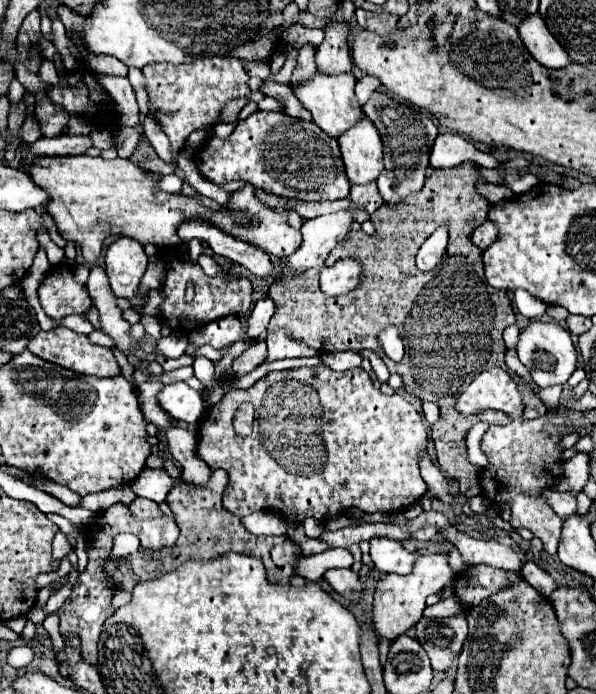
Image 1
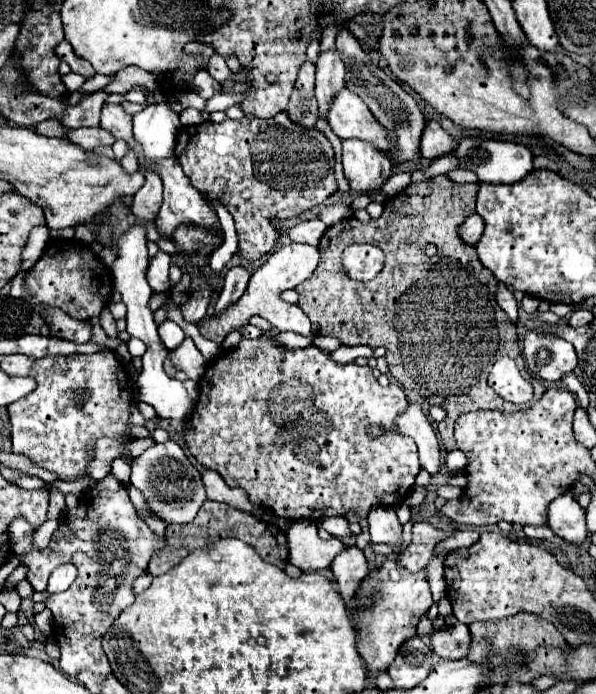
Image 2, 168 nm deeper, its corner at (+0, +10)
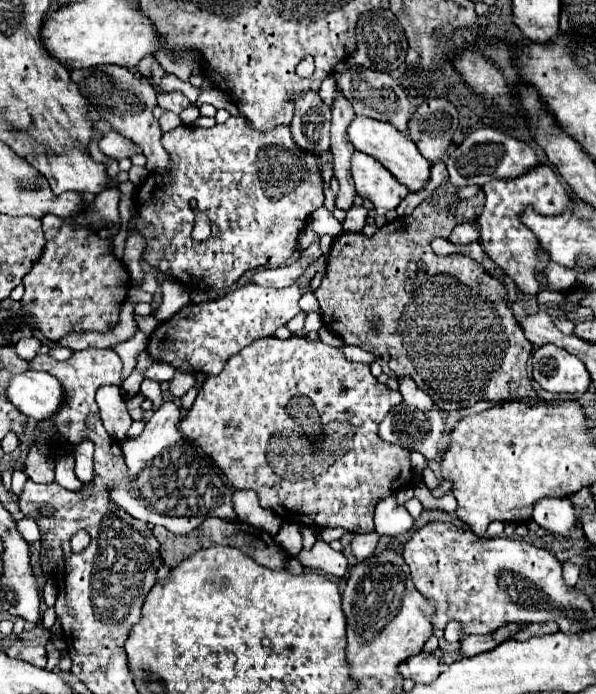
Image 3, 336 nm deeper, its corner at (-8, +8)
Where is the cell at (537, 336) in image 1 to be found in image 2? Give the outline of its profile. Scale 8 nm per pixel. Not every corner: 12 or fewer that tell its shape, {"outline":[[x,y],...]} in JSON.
{"outline":[[537,331],[525,335],[529,373],[561,381],[577,367],[571,343]]}

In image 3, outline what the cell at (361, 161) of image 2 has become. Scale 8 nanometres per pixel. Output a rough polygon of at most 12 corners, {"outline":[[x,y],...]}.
{"outline":[[353,153],[357,193],[383,215],[409,195],[377,159]]}

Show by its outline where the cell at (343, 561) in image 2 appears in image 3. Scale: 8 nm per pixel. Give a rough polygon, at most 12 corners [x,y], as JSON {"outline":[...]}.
{"outline":[[353,535],[355,563],[373,557],[379,535]]}

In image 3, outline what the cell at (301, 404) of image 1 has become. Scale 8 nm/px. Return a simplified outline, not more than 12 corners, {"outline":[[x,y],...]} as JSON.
{"outline":[[305,337],[255,339],[179,431],[287,523],[373,531],[413,481],[403,401]]}

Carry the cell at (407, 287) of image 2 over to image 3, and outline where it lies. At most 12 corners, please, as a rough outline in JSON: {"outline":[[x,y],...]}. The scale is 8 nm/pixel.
{"outline":[[411,215],[333,239],[325,329],[437,407],[535,397],[505,285]]}

